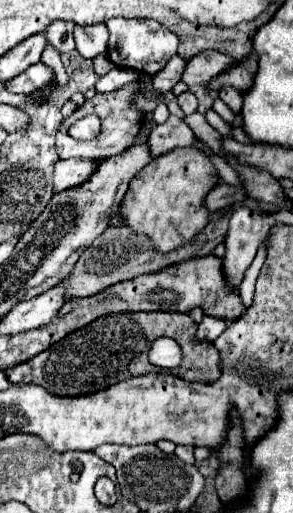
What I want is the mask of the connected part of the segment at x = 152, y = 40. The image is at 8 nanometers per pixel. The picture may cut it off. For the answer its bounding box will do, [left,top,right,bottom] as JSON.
[104,18,178,74]

